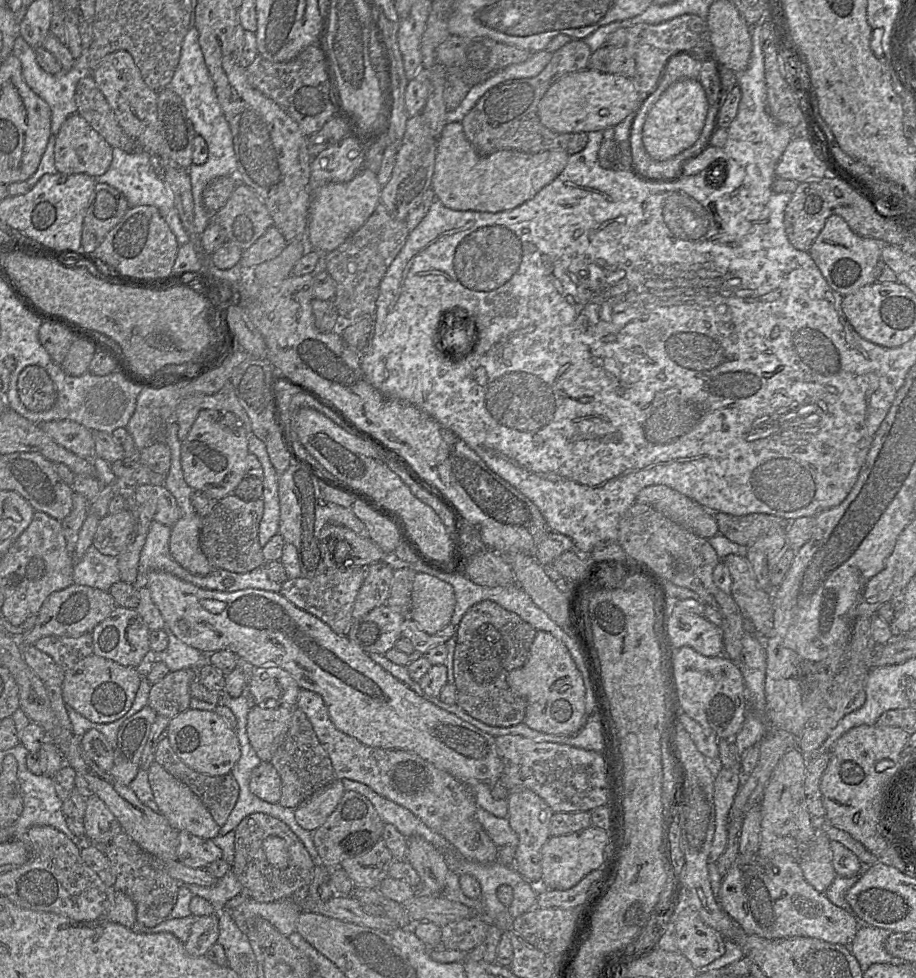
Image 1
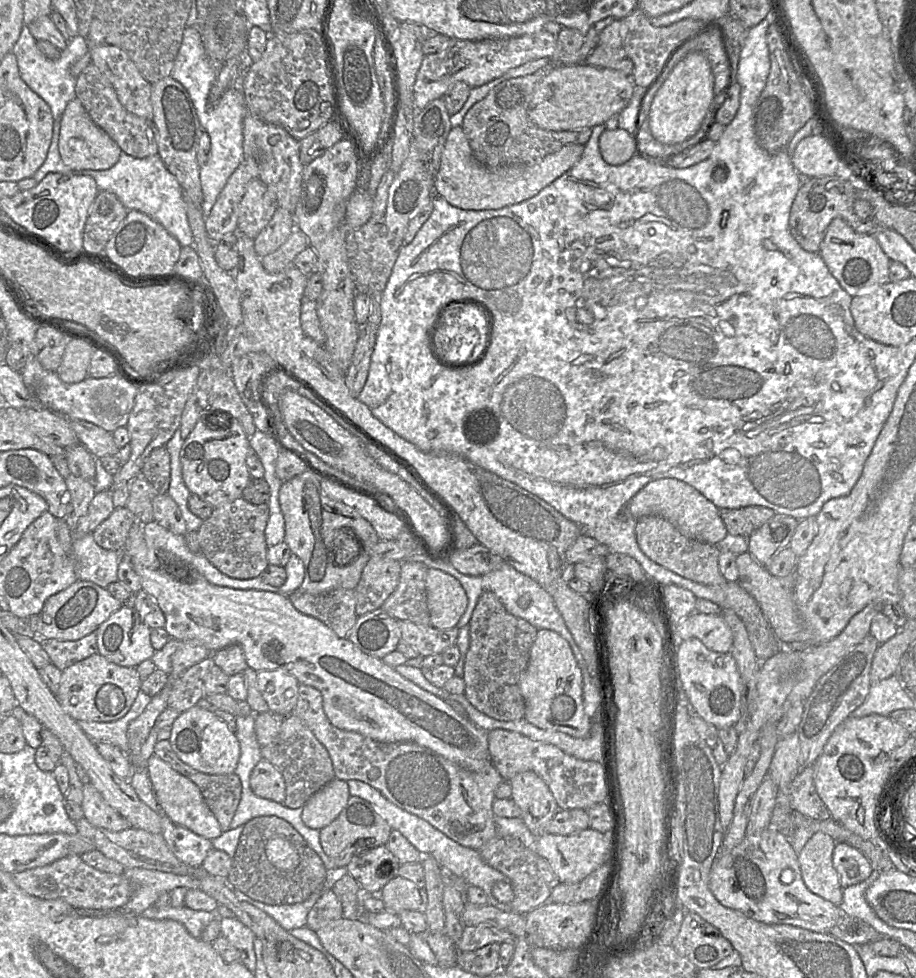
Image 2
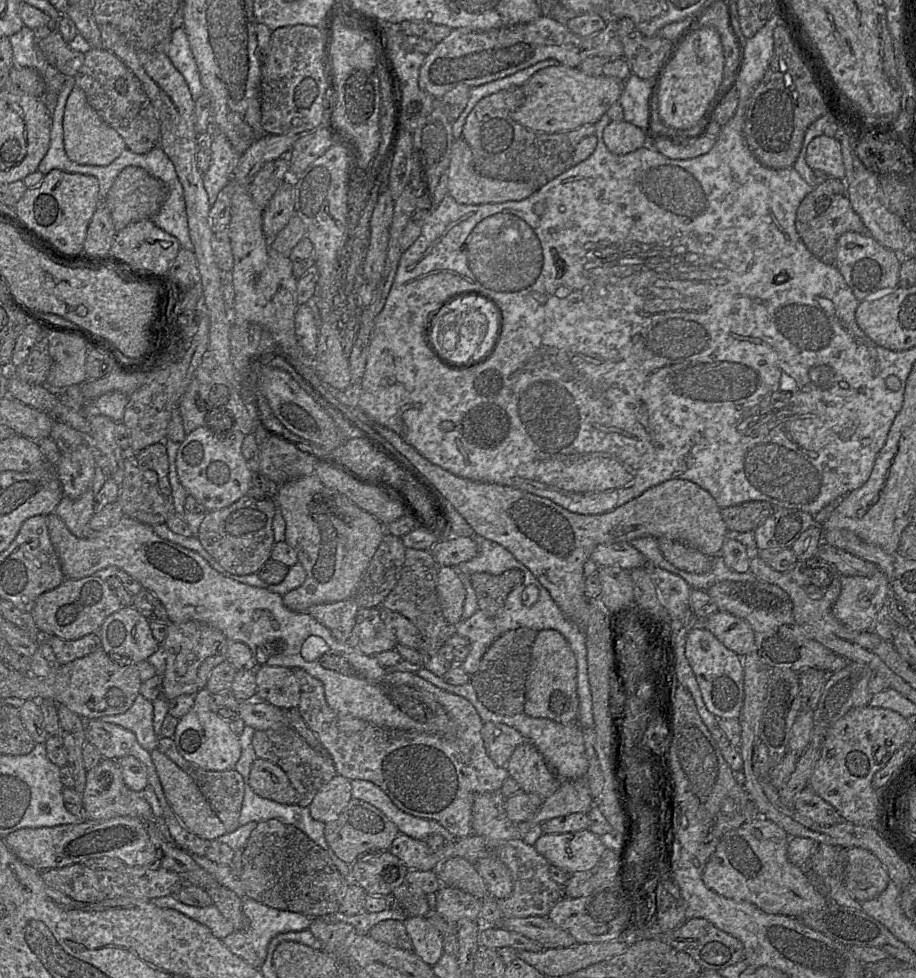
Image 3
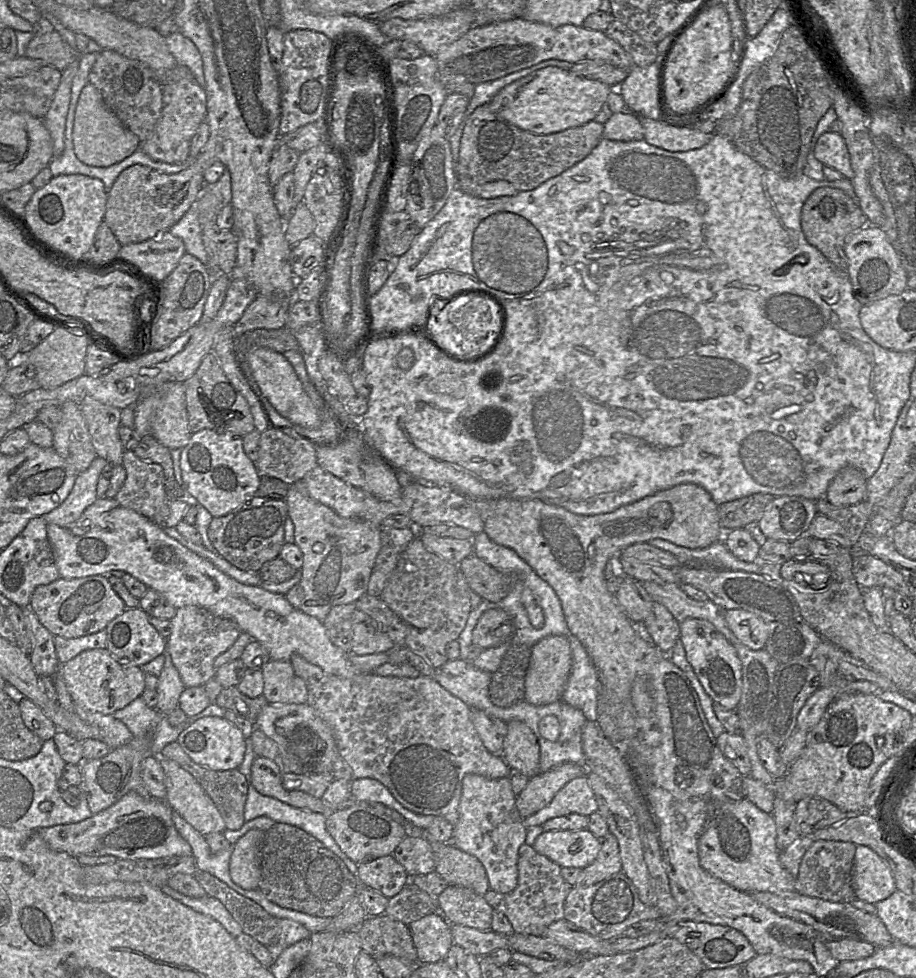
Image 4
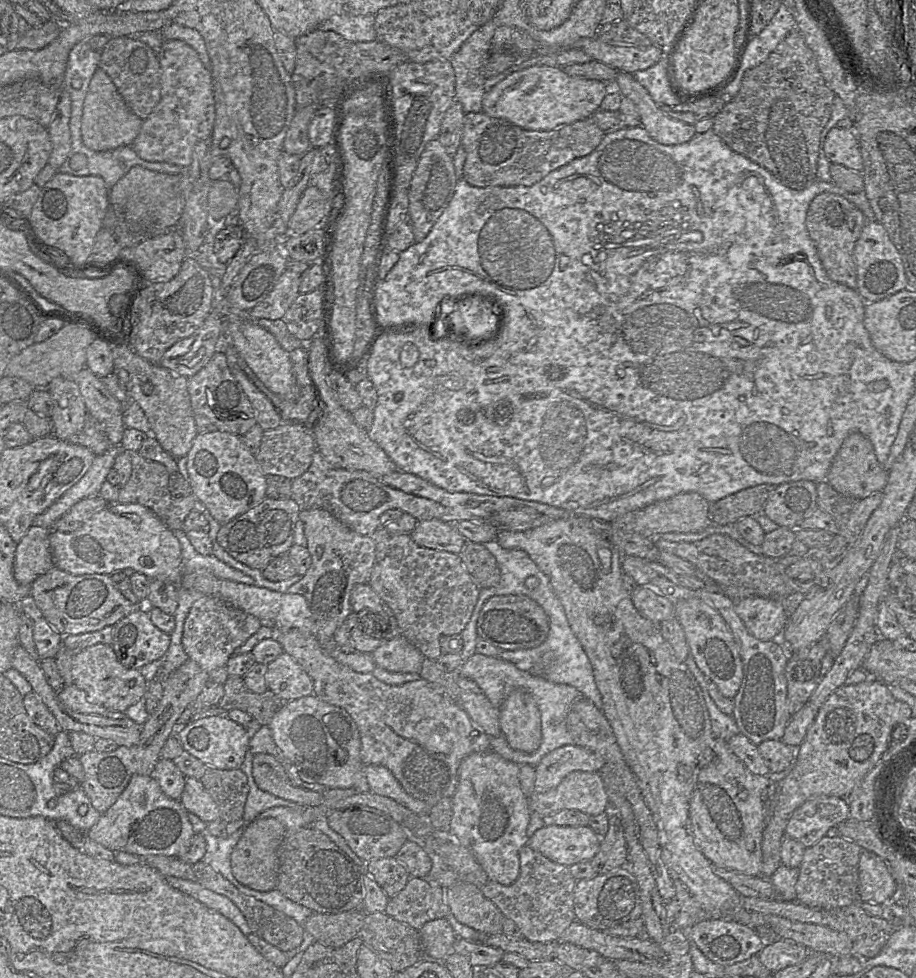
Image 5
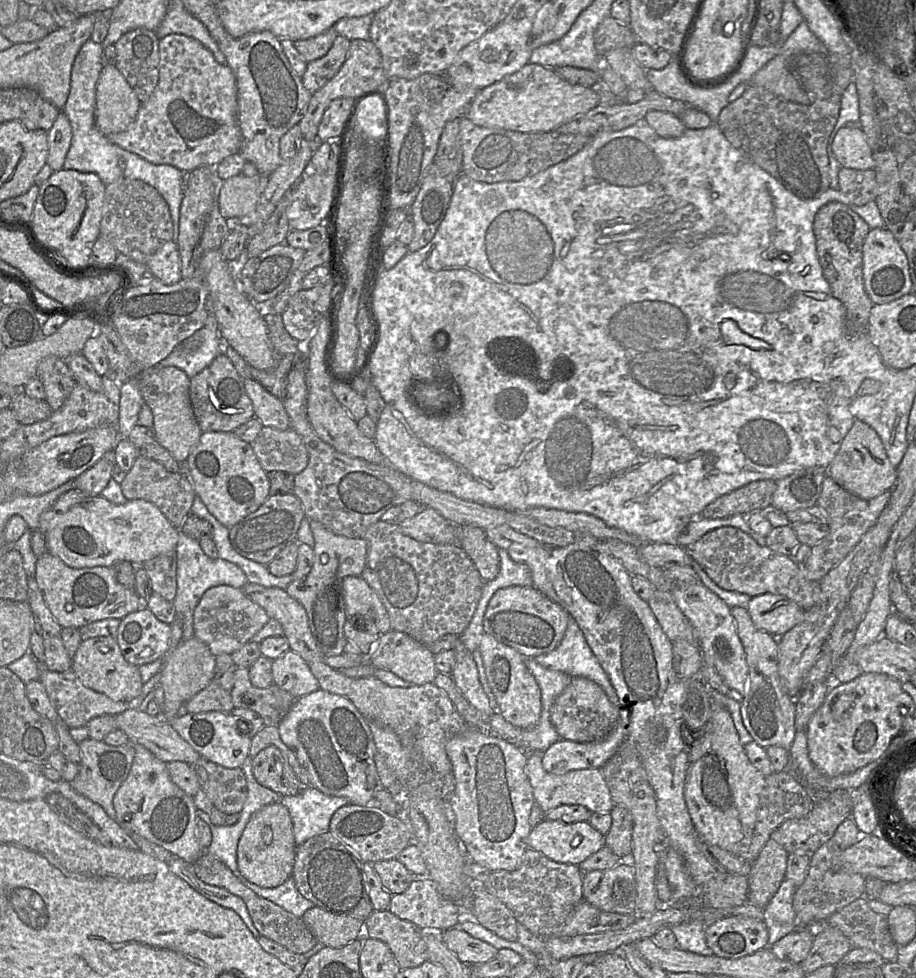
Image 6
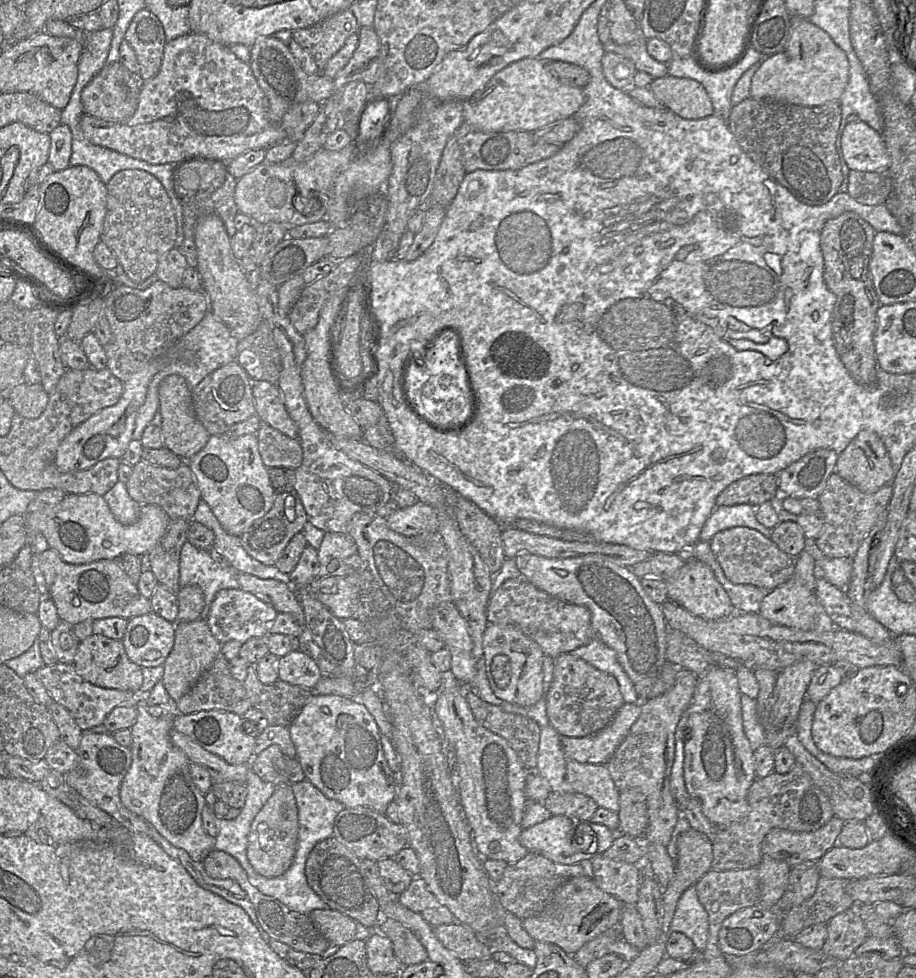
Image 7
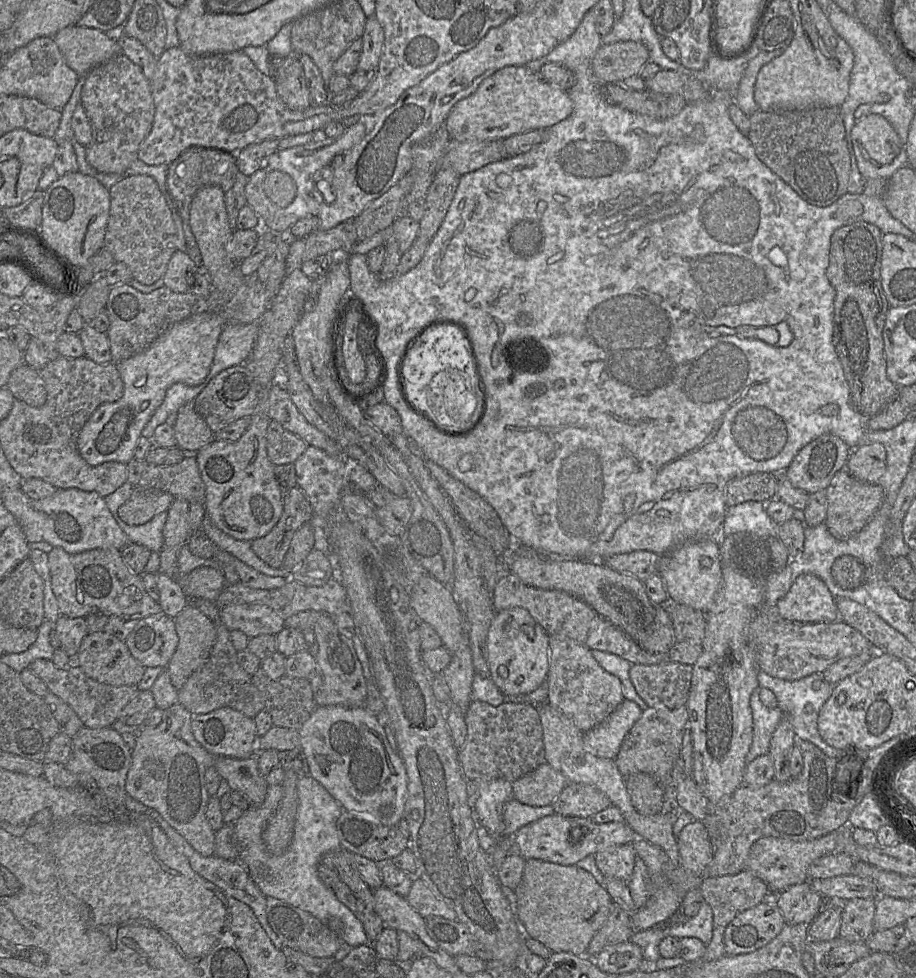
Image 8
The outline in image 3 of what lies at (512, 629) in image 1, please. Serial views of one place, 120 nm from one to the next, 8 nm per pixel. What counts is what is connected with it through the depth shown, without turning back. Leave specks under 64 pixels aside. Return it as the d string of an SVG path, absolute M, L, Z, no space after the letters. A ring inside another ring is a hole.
M510 569L499 575L486 572L472 574L470 580L477 596L478 609L489 617L495 616L503 608L508 594L522 584L523 579L519 569ZM520 627L498 637L483 655L476 673L470 676L478 699L490 711L512 716L524 712L525 684L530 669L531 653L537 632Z

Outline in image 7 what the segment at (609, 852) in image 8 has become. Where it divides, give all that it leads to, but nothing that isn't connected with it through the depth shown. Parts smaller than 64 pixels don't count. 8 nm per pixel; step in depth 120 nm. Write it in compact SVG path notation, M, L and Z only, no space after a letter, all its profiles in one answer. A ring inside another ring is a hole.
M597 855L592 858L592 880L624 905L636 906L642 872L639 864L629 864Z

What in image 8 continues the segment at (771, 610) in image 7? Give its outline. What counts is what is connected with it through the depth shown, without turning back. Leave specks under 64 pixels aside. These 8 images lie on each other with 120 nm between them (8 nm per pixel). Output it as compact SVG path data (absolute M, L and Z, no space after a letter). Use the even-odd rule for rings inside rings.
M804 573L793 582L776 609L786 620L802 623L834 622L839 614L836 598L816 575Z

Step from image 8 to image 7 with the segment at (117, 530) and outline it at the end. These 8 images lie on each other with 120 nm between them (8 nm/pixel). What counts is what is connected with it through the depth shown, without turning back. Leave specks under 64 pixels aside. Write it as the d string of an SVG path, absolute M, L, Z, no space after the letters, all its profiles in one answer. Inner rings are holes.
M87 493L67 494L49 510L28 513L25 521L29 536L44 535L49 548L57 551L65 562L79 565L101 559L115 560L123 553L147 554L165 534L170 517L160 506L144 504L137 521L124 525L114 517L103 496Z

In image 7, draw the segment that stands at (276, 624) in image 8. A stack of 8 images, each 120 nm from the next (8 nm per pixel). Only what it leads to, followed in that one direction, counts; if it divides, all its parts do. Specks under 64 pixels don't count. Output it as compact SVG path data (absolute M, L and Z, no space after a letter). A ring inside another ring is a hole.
M221 589L212 601L206 622L215 639L224 644L236 640L243 644L251 638L267 637L278 612L253 594L239 589Z

